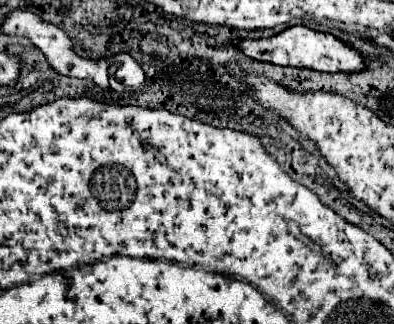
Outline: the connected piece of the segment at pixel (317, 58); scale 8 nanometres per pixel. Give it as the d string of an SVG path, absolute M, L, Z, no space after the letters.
M291 26L291 28L285 28L283 32L279 32L277 36L261 38L261 40L235 38L233 46L239 48L245 56L249 56L253 60L271 62L271 64L279 64L279 66L297 66L297 68L309 68L309 70L319 70L319 72L359 72L365 68L365 62L357 50L349 48L347 44L343 44L341 40L337 40L329 34L315 32L307 26Z

